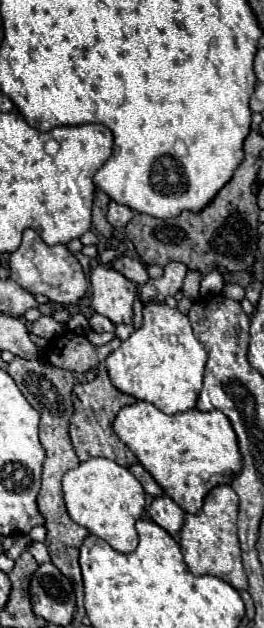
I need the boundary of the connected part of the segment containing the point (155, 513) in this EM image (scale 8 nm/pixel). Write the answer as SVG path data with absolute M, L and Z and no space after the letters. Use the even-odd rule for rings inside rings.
M170 496L154 498L152 506L146 512L158 526L162 526L172 536L176 536L184 524L184 510Z

